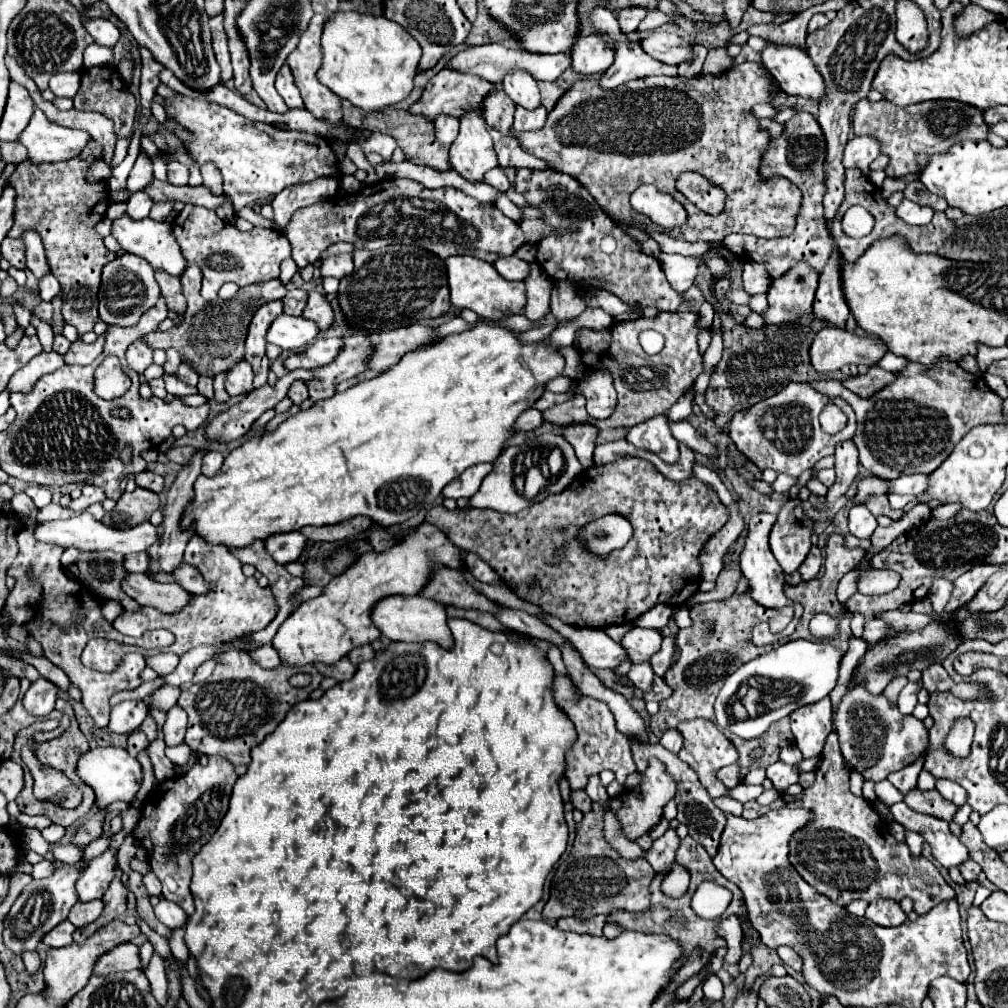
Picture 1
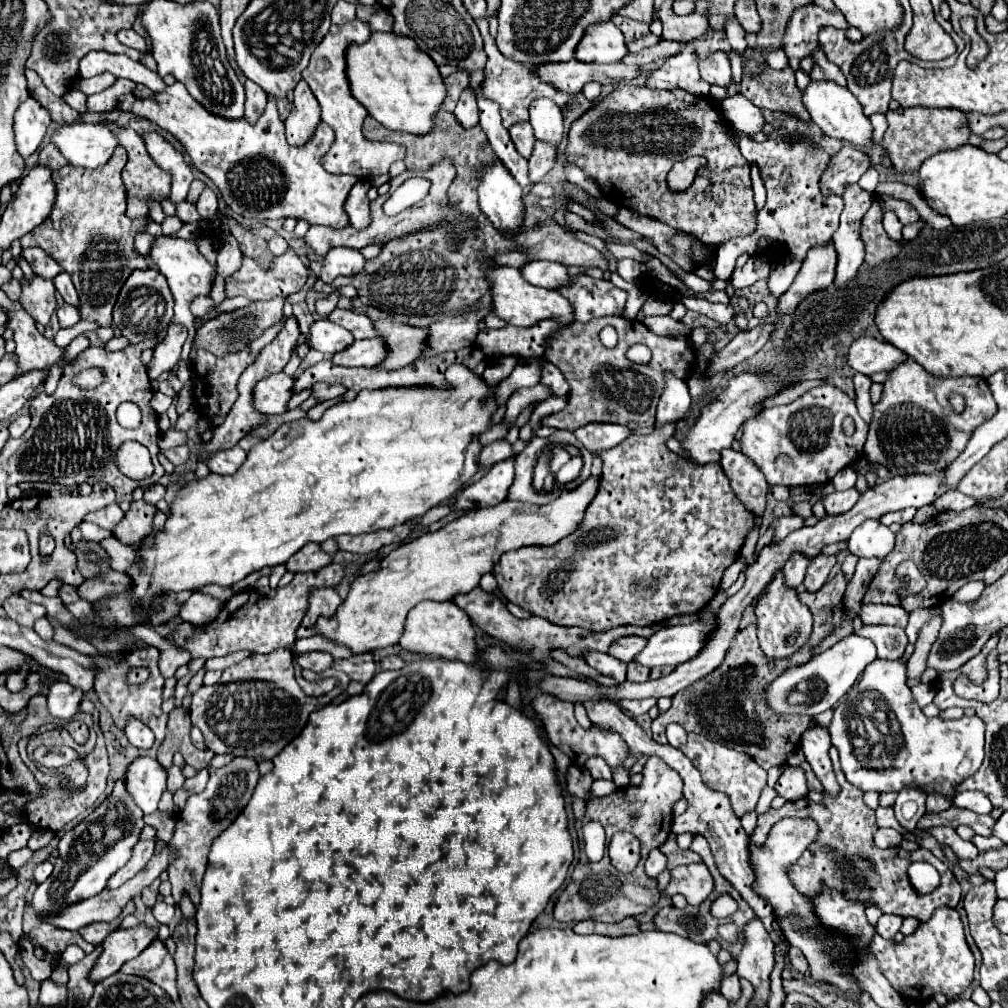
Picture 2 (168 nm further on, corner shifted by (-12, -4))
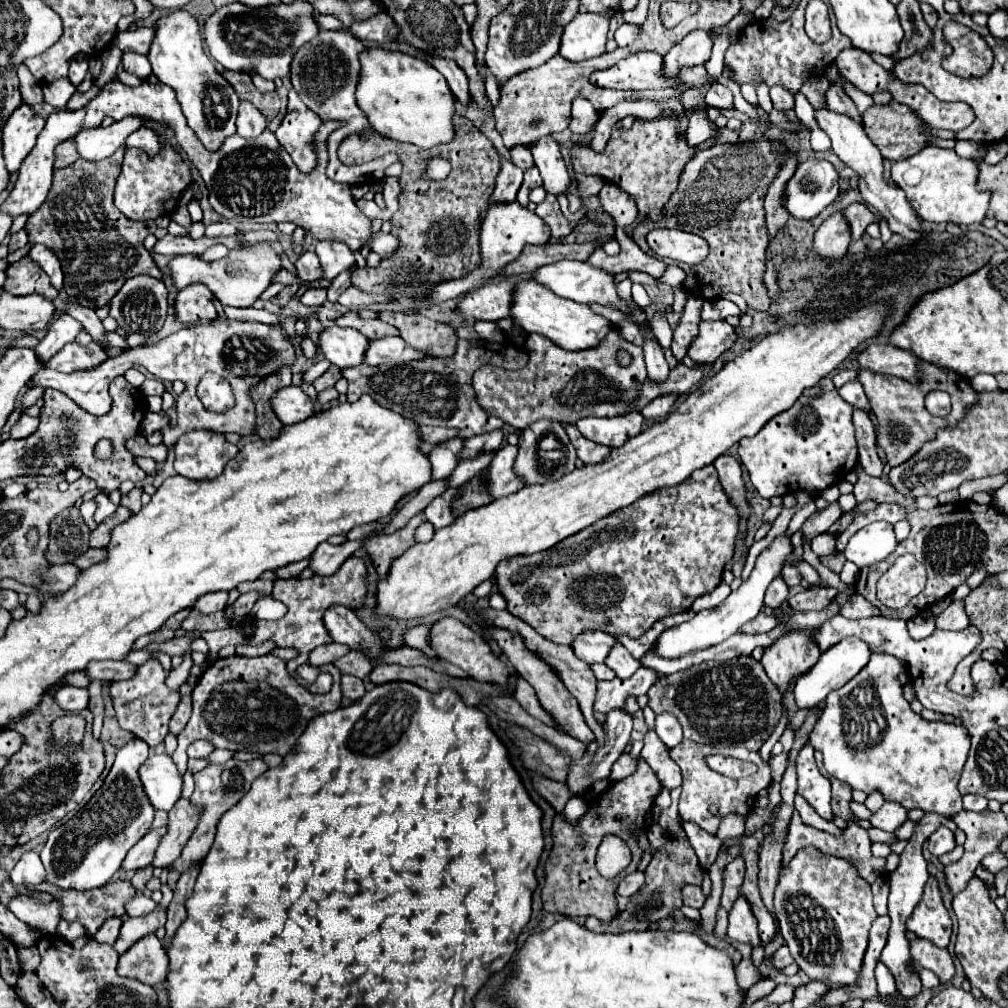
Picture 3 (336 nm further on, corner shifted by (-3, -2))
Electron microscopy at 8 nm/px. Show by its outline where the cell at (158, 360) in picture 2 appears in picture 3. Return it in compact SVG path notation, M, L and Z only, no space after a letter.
M201 283L187 285L177 295L175 313L181 323L213 321L213 317L217 317L217 311L213 305L213 293Z

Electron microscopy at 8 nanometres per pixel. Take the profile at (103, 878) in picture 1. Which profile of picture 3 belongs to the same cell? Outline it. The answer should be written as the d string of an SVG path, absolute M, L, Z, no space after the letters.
M165 827L161 829L151 829L129 853L127 859L123 861L123 869L141 869L151 865L153 861L153 853L157 851L157 845L161 841L161 837L165 835Z

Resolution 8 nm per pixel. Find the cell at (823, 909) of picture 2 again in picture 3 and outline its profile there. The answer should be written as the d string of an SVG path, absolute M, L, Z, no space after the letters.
M813 847L799 849L789 865L781 865L773 901L781 935L801 971L833 987L857 981L869 927L877 911L873 907L871 885L857 873L853 863L823 855Z

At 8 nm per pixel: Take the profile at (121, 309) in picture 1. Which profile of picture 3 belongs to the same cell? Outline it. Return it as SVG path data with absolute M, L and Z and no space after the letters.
M137 275L125 281L121 291L111 299L111 315L119 321L119 327L127 333L141 333L141 335L153 335L163 327L163 321L167 317L167 297L169 291L163 281L153 279L149 275Z

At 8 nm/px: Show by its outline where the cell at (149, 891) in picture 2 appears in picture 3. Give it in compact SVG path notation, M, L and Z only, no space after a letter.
M149 865L149 867L145 867L145 869L139 869L139 871L133 875L131 883L133 883L133 887L135 887L137 891L143 891L143 889L145 889L145 883L147 883L151 877L153 877L153 867Z

